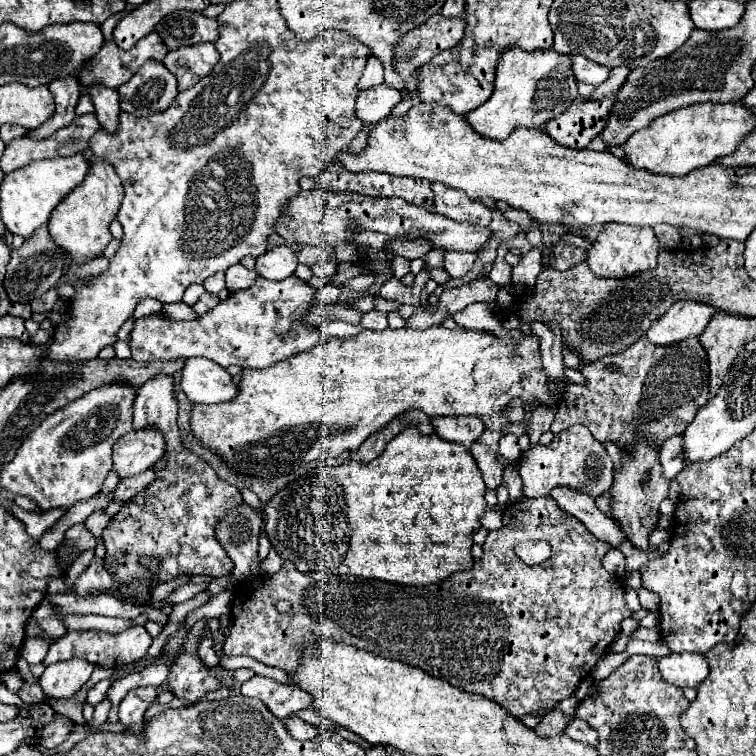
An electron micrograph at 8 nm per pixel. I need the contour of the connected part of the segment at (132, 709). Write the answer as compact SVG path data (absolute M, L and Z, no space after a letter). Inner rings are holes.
M140 686L130 690L122 702L120 702L120 722L124 724L126 732L132 732L134 736L142 736L144 728L146 728L146 720L144 720L144 712L148 710L148 706L152 704L154 696L158 694L158 688L154 686Z

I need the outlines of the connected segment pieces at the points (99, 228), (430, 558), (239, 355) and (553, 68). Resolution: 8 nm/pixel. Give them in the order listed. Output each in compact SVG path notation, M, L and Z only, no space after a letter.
M88 154L88 176L84 178L84 184L80 188L74 188L66 200L60 202L60 208L52 210L48 230L52 238L56 240L62 250L66 250L76 264L84 264L92 258L98 258L106 244L112 240L110 236L110 222L114 220L122 198L124 198L124 188L120 178L116 176L116 170L112 164L106 160L96 160L96 156Z
M406 428L404 432L396 434L386 450L372 462L368 464L360 464L358 460L340 464L340 466L328 466L328 464L318 464L316 470L308 472L306 476L296 478L292 484L288 484L286 488L282 488L280 492L276 492L276 496L270 498L270 502L264 508L264 516L266 516L266 524L264 530L268 528L268 540L272 544L272 548L286 560L292 562L300 572L328 572L328 574L354 574L354 576L362 576L362 578L376 578L376 580L386 580L386 582L396 582L396 584L404 584L404 586L428 586L432 582L440 582L444 578L448 578L450 574L458 572L458 570L468 570L474 564L474 558L470 554L472 548L472 536L478 532L480 528L480 518L486 512L486 484L482 480L482 472L476 464L476 460L472 458L472 454L468 452L468 448L464 448L462 444L454 444L454 442L446 442L440 436L432 434L432 436L424 436L420 432L416 432L416 428Z
M262 276L248 290L230 294L214 310L192 322L166 320L160 314L138 318L130 334L132 358L138 362L150 360L176 360L202 356L228 368L238 364L242 368L266 368L292 354L304 352L318 344L324 334L316 328L304 326L300 320L306 312L316 308L316 288L288 276L280 282Z
M510 48L502 54L496 68L494 94L486 104L466 114L468 124L486 138L504 140L514 128L540 128L554 116L560 116L564 108L578 98L576 76L572 76L572 56L548 50L526 52L522 48Z

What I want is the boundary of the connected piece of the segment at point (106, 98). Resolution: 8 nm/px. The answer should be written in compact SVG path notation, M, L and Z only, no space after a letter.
M92 86L90 88L90 98L96 106L96 118L100 120L100 128L106 132L116 132L116 124L120 118L120 100L118 92L104 88L104 86Z

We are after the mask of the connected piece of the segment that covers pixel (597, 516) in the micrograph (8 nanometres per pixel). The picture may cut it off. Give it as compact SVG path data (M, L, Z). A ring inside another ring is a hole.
M554 488L552 498L564 512L576 516L598 540L604 540L610 546L626 540L620 526L598 510L592 496L584 496L584 492L576 492L574 488Z

